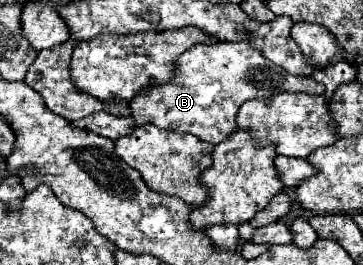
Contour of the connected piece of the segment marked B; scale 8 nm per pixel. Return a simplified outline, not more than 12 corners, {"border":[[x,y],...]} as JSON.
{"border":[[249,43],[193,45],[131,99],[137,125],[221,143],[243,101],[321,95]]}

